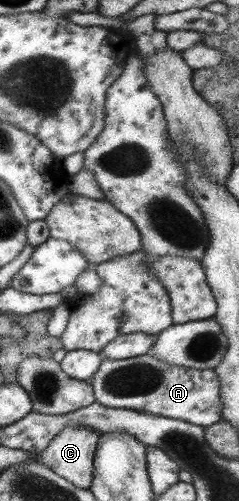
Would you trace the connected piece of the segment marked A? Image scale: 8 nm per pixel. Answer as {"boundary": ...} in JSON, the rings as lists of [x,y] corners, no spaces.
{"boundary":[[[149,353],[123,360],[101,357],[89,383],[94,402],[103,407],[148,413],[203,428],[220,421],[219,378],[215,376],[214,369],[169,366]]]}

